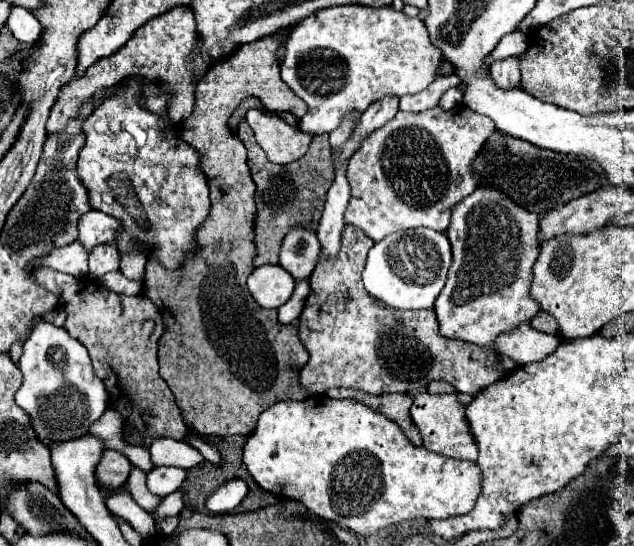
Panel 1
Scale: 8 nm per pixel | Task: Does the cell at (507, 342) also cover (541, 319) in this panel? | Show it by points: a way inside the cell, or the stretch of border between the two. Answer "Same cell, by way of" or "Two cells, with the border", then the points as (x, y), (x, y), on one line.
Two cells, with the border (531, 320), (532, 327), (535, 327), (538, 331), (550, 335), (556, 335)

